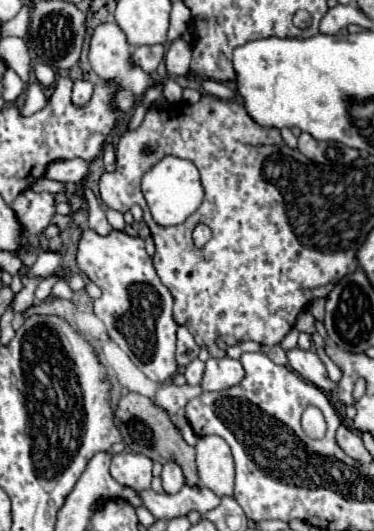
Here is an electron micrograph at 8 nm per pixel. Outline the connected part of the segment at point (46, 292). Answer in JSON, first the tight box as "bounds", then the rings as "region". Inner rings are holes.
{"bounds":[36,276,58,302],"region":[[[54,276],[54,278],[46,278],[46,280],[42,280],[42,282],[38,284],[38,288],[36,288],[36,300],[38,300],[38,302],[46,302],[46,300],[48,300],[54,282],[58,282],[56,276]]]}

